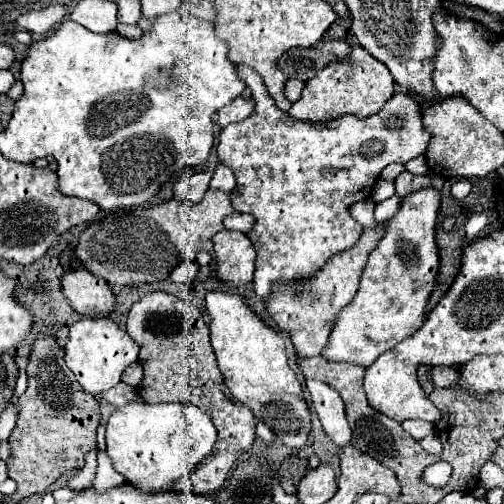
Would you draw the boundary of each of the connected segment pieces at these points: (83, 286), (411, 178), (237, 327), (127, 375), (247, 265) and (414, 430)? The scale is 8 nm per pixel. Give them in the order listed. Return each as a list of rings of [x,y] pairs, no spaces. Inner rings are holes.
[[[87,269],[67,271],[61,277],[61,291],[69,305],[85,317],[109,315],[115,305],[115,295],[111,293],[109,285],[91,275]]]
[[[403,171],[395,179],[395,185],[397,185],[397,195],[399,197],[407,197],[409,193],[415,193],[419,189],[431,187],[431,177],[429,175],[413,175],[409,171]]]
[[[209,293],[207,311],[211,317],[211,345],[225,385],[237,401],[247,405],[287,447],[303,447],[311,431],[311,413],[295,373],[287,365],[281,335],[269,329],[245,303],[241,295]]]
[[[131,363],[125,373],[123,373],[123,383],[131,385],[131,387],[139,387],[139,383],[143,381],[143,367],[141,363]]]
[[[219,231],[213,237],[214,276],[230,288],[244,290],[252,284],[256,256],[253,243],[241,231]]]
[[[413,419],[413,421],[403,421],[401,423],[403,429],[413,437],[413,439],[423,439],[425,435],[433,433],[433,425],[431,423],[425,423],[425,421],[419,421],[419,419]]]

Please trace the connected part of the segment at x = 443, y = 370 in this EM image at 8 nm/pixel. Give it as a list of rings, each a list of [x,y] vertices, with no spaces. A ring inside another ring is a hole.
[[[435,367],[433,383],[435,387],[451,387],[459,379],[459,371],[455,367]]]

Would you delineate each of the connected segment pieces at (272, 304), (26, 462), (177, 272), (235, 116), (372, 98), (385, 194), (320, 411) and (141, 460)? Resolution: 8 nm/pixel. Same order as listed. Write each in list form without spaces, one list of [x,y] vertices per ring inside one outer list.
[[[379,223],[373,229],[365,229],[359,241],[351,249],[345,249],[343,253],[331,257],[323,265],[323,269],[319,269],[313,277],[305,281],[289,281],[289,283],[273,285],[273,293],[265,301],[267,311],[281,329],[287,329],[299,357],[315,357],[327,345],[327,337],[333,329],[333,321],[337,313],[343,309],[343,305],[349,305],[349,301],[355,297],[359,289],[361,271],[367,265],[367,257],[377,247],[383,233],[385,233],[383,223]]]
[[[41,333],[33,345],[31,361],[27,365],[29,385],[27,391],[17,399],[19,413],[17,425],[9,437],[9,479],[17,483],[13,495],[1,499],[7,503],[19,503],[21,499],[43,493],[51,487],[65,471],[83,467],[85,453],[97,449],[95,431],[99,427],[99,401],[85,393],[63,359],[59,343]]]
[[[191,261],[191,263],[181,263],[179,267],[175,267],[175,269],[171,271],[169,279],[175,281],[175,283],[191,283],[191,281],[197,279],[197,271],[199,271],[199,265],[197,265],[195,261]]]
[[[237,97],[233,103],[225,105],[223,109],[217,111],[217,123],[221,127],[229,125],[229,123],[237,123],[237,121],[243,121],[247,119],[255,109],[255,103],[251,99],[243,99],[243,97]]]
[[[355,45],[351,59],[327,65],[321,73],[317,73],[313,79],[305,83],[301,99],[291,105],[289,115],[311,123],[331,121],[341,115],[367,117],[371,113],[377,113],[393,93],[395,93],[395,81],[389,69],[381,61],[371,57],[363,47]]]
[[[379,179],[377,181],[377,185],[373,187],[373,201],[375,203],[379,203],[379,201],[385,201],[385,199],[389,199],[389,197],[393,197],[395,195],[395,185],[393,185],[393,181],[389,181],[389,179]]]
[[[307,379],[307,389],[311,393],[313,407],[321,419],[323,431],[339,445],[345,447],[351,443],[351,429],[345,417],[343,399],[335,389],[317,379]]]
[[[131,401],[117,407],[107,423],[107,455],[117,473],[143,493],[173,491],[175,481],[187,477],[211,453],[217,429],[211,417],[187,403],[147,405]]]

